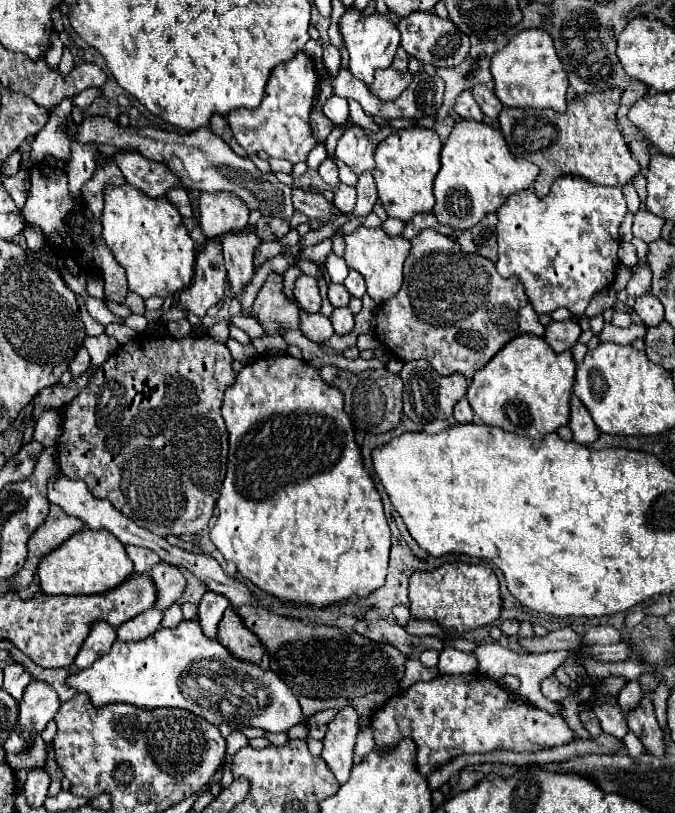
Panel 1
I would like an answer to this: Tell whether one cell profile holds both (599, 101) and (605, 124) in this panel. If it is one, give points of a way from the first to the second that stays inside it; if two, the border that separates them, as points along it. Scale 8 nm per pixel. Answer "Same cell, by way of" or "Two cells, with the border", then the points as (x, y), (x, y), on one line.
Same cell, by way of (600, 113)

